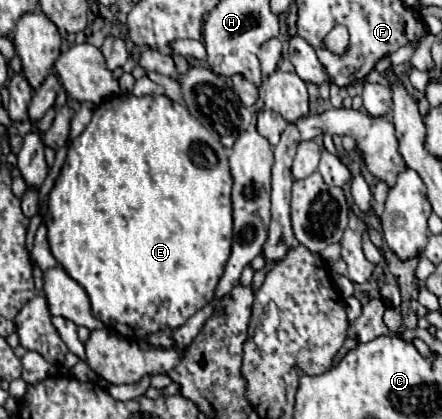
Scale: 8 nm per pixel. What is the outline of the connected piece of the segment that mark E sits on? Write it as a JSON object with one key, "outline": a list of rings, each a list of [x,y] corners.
{"outline":[[[133,94],[113,96],[113,100],[107,100],[105,104],[93,110],[93,118],[89,126],[71,142],[67,160],[49,194],[49,210],[47,210],[45,226],[47,226],[47,240],[51,252],[57,258],[57,262],[63,266],[63,270],[85,288],[91,300],[93,316],[101,320],[109,330],[135,342],[155,332],[175,330],[183,326],[197,310],[201,310],[213,300],[215,288],[223,276],[225,264],[231,254],[231,234],[233,234],[231,184],[233,182],[229,174],[227,150],[219,142],[215,142],[209,130],[183,104],[177,104],[167,96],[143,96],[143,98],[137,98]]]}

